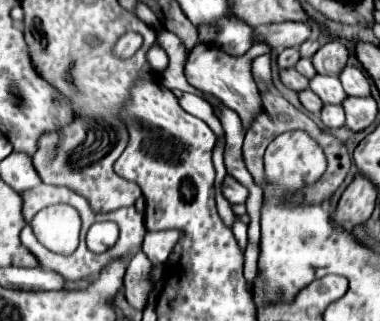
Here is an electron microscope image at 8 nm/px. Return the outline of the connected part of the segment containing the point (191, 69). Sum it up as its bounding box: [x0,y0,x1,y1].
[185,42,271,128]

